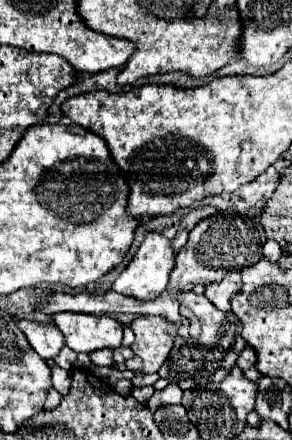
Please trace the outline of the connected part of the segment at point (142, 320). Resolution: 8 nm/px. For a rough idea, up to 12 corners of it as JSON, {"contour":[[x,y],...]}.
{"contour":[[138,316],[126,368],[158,372],[176,328],[162,316]]}

